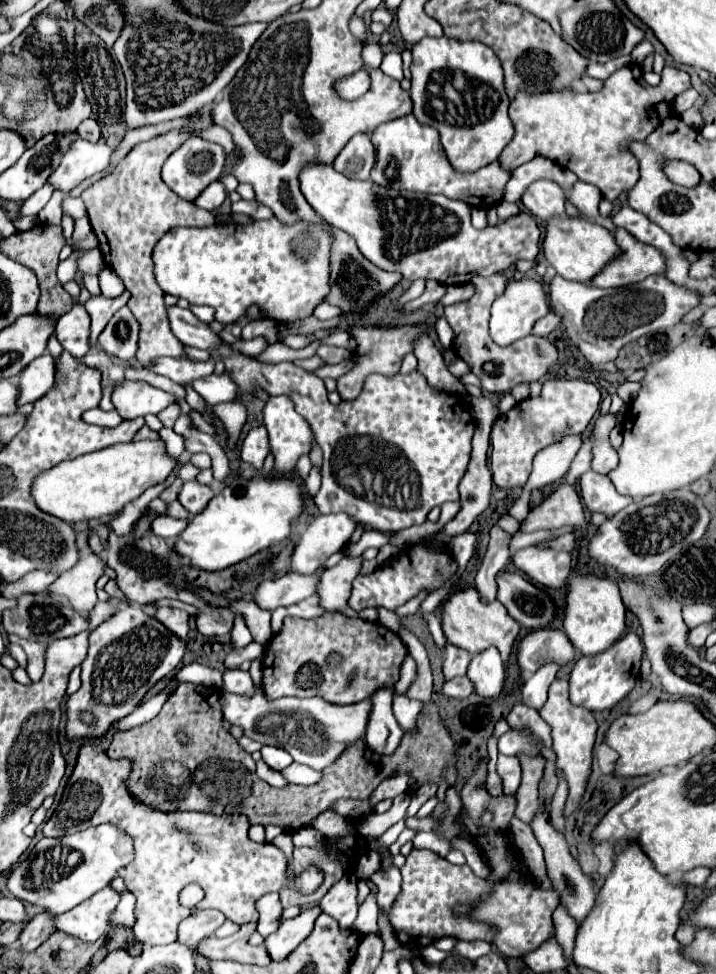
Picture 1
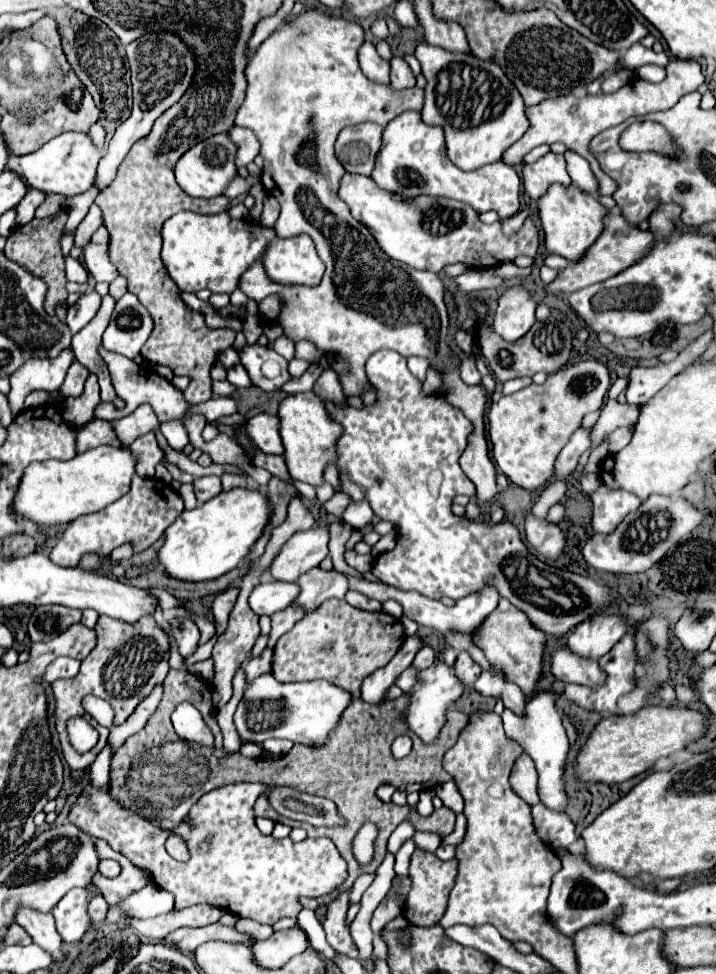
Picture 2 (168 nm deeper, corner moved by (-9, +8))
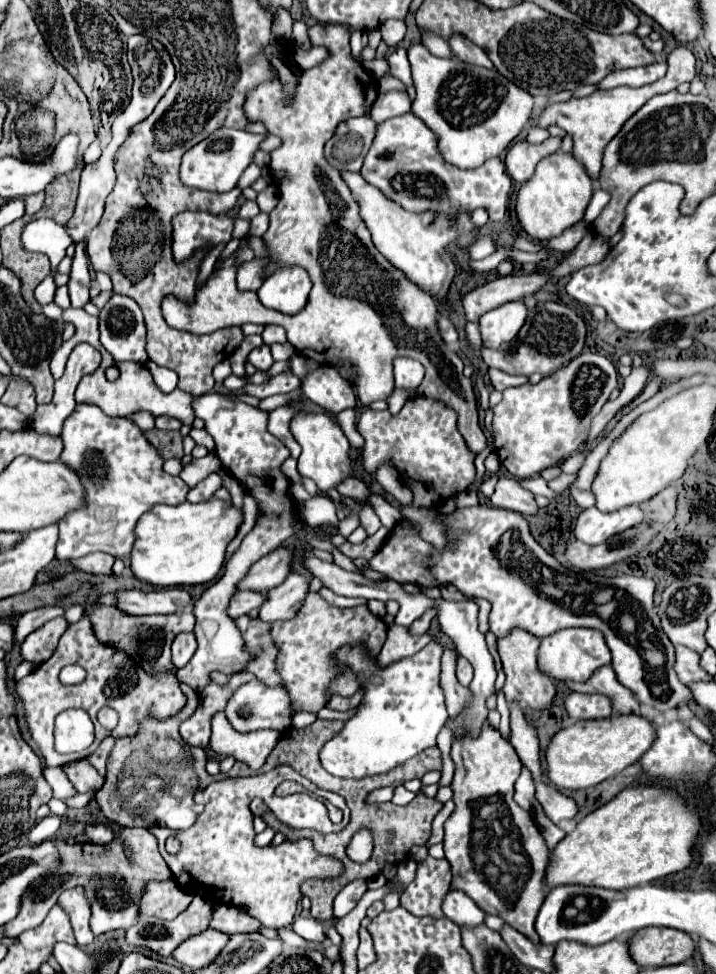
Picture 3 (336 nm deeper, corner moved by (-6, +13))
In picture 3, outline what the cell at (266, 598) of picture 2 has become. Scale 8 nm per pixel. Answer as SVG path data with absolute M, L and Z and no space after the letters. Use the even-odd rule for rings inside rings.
M246 590L246 592L236 592L234 598L230 598L230 606L228 606L228 616L232 620L236 620L238 616L244 616L248 614L250 610L258 608L264 600L264 594L262 592L252 592L252 590Z

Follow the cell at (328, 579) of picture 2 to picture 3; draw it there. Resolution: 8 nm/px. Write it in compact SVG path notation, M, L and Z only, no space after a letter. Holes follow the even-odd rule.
M290 574L280 586L266 590L266 600L258 608L258 618L264 622L290 620L298 612L300 604L306 598L308 578L300 574Z

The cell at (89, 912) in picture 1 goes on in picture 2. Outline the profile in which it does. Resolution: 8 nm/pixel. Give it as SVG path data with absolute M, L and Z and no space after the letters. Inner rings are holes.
M91 885L91 889L73 889L57 903L57 907L53 907L57 931L65 943L77 943L83 937L85 929L89 929L87 903L97 895L101 895L101 889L97 885Z

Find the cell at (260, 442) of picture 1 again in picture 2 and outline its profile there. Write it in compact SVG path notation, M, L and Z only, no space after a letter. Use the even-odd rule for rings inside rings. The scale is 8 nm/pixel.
M261 413L247 421L247 435L253 443L267 455L283 455L283 445L279 437L279 419L275 415Z

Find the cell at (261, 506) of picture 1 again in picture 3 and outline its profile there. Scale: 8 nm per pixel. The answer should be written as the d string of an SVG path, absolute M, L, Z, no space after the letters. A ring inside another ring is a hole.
M208 500L202 504L156 504L148 510L134 528L134 544L130 554L130 570L136 580L154 588L204 584L218 576L224 564L224 550L236 536L242 524L242 510L230 502Z

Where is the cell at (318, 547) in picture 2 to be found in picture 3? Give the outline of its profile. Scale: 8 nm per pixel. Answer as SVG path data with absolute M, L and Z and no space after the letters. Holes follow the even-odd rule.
M276 548L248 570L248 574L238 582L238 590L264 592L278 586L290 574L290 564L292 548Z

